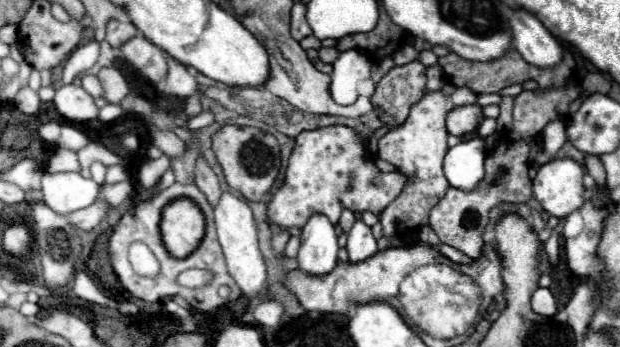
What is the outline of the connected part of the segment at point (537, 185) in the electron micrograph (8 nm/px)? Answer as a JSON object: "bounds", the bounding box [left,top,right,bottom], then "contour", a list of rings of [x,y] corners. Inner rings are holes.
{"bounds":[533,158,583,220],"contour":[[[571,158],[547,162],[533,180],[533,198],[559,220],[583,206],[583,192],[583,166]]]}

